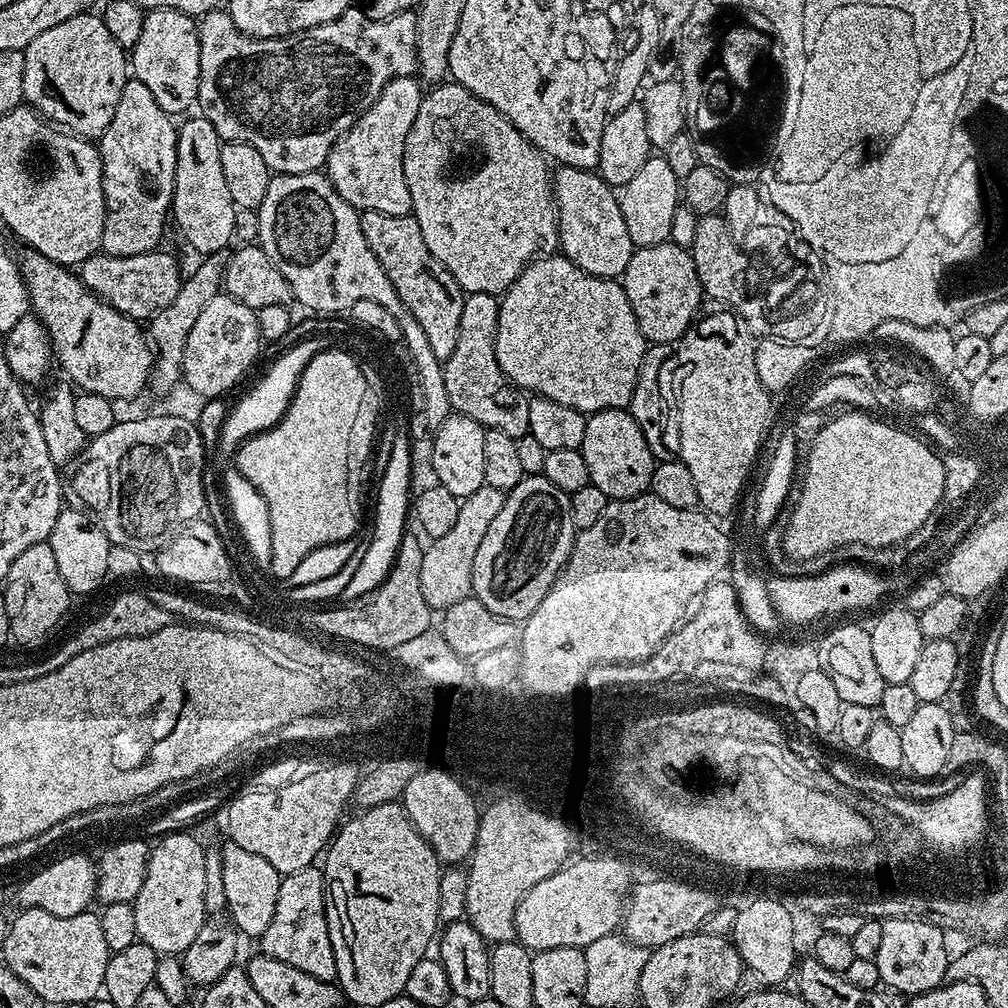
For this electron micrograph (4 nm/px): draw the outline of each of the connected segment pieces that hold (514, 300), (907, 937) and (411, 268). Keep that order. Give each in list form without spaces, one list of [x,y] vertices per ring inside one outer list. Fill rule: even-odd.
[[[545,254],[522,270],[519,278],[499,297],[499,302],[496,357],[502,374],[506,374],[511,384],[525,393],[545,396],[585,414],[607,408],[627,409],[642,366],[646,341],[619,279],[591,276],[562,254]]]
[[[895,917],[882,923],[882,942],[878,946],[875,962],[881,985],[911,998],[929,992],[945,983],[948,958],[943,941],[944,930],[930,922],[910,917]]]
[[[360,212],[360,225],[386,278],[390,278],[394,290],[398,290],[398,298],[402,298],[406,310],[410,310],[426,332],[434,354],[441,362],[448,360],[450,354],[454,354],[454,342],[458,342],[458,322],[462,319],[466,295],[464,289],[454,282],[450,270],[446,270],[430,250],[426,250],[426,238],[422,238],[422,229],[415,216]]]

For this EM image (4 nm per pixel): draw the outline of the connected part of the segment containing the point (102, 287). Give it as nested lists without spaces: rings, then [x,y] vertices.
[[[165,250],[134,254],[133,256],[105,256],[86,258],[78,266],[80,281],[92,293],[105,300],[114,310],[137,322],[147,322],[154,314],[166,310],[178,295],[182,283],[180,264]]]

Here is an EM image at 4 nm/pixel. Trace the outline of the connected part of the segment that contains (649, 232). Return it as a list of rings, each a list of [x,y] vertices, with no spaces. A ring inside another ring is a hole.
[[[649,155],[642,170],[638,170],[630,182],[623,184],[618,199],[622,218],[626,218],[626,230],[636,248],[658,246],[671,241],[670,226],[674,223],[674,210],[682,204],[682,182],[674,170],[670,170],[667,155]]]

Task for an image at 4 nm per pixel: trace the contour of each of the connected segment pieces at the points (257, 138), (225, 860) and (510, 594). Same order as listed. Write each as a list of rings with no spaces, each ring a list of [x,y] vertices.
[[[349,6],[344,13],[330,22],[295,32],[293,36],[277,36],[274,40],[258,40],[255,36],[248,36],[244,32],[240,32],[238,26],[234,26],[232,17],[224,10],[210,12],[203,17],[198,24],[200,34],[200,98],[198,108],[208,119],[210,126],[214,126],[214,130],[218,130],[221,141],[237,140],[254,146],[254,150],[258,150],[258,154],[262,154],[266,166],[276,174],[306,174],[323,169],[328,163],[328,155],[332,147],[356,125],[356,119],[367,108],[374,106],[378,94],[382,92],[384,87],[395,76],[412,76],[417,71],[416,12],[409,10],[400,12],[397,16],[388,16],[385,20],[376,20],[373,16],[368,15],[367,11],[357,8]]]
[[[228,842],[225,848],[219,849],[222,858],[222,886],[226,890],[226,909],[231,923],[237,933],[244,932],[252,938],[258,938],[270,926],[270,918],[274,918],[274,906],[278,902],[281,875],[266,858],[258,858],[258,854],[250,854],[250,850],[242,850],[242,846]]]
[[[543,474],[525,475],[504,498],[498,518],[490,522],[478,554],[474,554],[472,592],[486,606],[507,620],[523,622],[538,602],[546,598],[556,575],[568,561],[576,528],[570,518],[570,495],[558,490]]]

